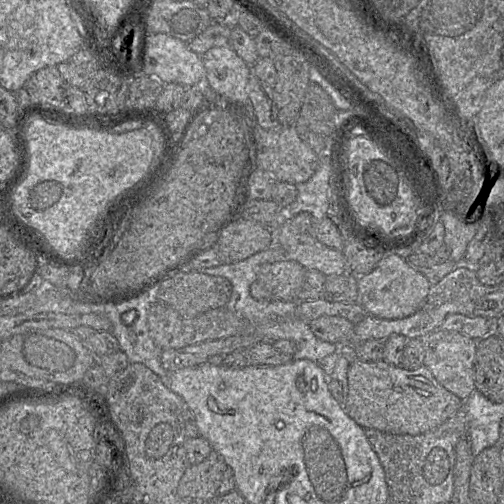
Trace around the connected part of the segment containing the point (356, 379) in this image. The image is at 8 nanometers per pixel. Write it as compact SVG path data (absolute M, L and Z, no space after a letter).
M350 359L347 371L348 396L344 412L364 429L416 436L444 423L462 408L463 401L444 389L424 366L406 370L385 361Z

